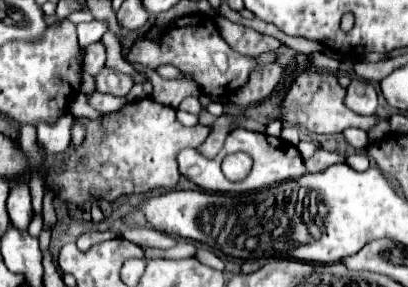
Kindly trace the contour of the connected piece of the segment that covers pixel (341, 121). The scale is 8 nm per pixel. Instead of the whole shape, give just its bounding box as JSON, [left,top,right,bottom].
[281,70,389,134]

